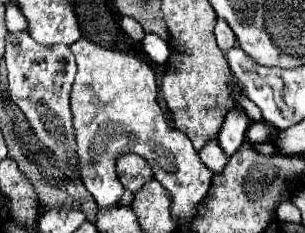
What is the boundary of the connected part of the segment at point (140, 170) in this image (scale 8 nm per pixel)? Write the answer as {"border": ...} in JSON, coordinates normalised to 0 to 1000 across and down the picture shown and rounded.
{"border":[[[400,661],[380,695],[380,738],[400,798],[426,824],[452,824],[479,781],[498,773],[492,704],[452,661]]]}

